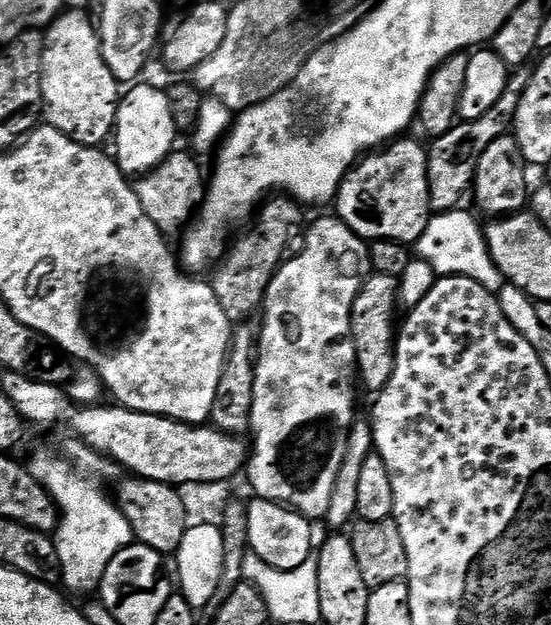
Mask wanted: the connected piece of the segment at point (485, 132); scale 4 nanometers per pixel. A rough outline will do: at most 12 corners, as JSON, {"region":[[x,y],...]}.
{"region":[[530,69],[508,77],[501,100],[430,143],[435,214],[456,209],[479,157],[514,127]]}

